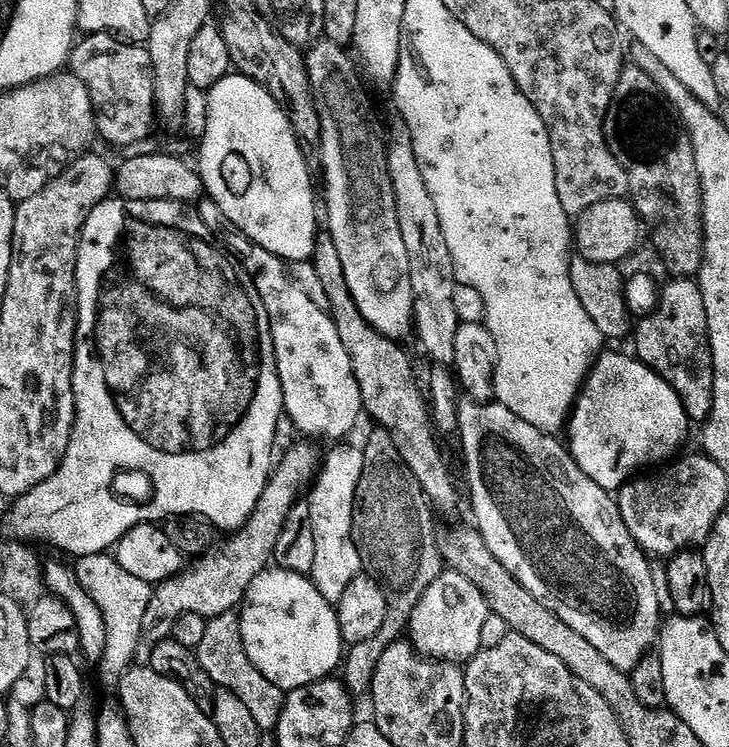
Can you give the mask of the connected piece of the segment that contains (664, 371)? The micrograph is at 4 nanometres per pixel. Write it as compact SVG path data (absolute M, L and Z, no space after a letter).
M676 278L670 281L660 292L660 303L657 309L643 317L636 326L635 353L637 359L665 377L679 393L691 421L707 421L711 412L712 390L708 374L708 358L704 348L704 337L708 335L708 314L705 308L704 295L697 281L690 278Z

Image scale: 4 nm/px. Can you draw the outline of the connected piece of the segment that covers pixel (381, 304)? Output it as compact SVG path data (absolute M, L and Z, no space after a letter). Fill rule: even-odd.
M330 178L330 183L324 186L326 193L326 212L328 214L328 228L330 230L331 247L339 254L339 260L346 262L343 269L348 269L348 273L344 275L347 282L347 288L351 292L352 300L356 304L356 308L363 317L365 323L371 325L376 332L382 334L388 340L397 342L413 335L415 329L415 312L414 300L416 290L413 285L405 285L407 291L407 301L402 302L401 295L387 295L382 290L370 290L366 286L368 280L364 280L362 276L362 266L358 264L356 252L352 252L352 230L350 230L350 220L348 220L348 194L346 194L346 178Z

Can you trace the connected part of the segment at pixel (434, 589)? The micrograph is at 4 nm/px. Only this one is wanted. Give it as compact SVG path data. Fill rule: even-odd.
M455 570L445 571L440 579L435 581L426 593L419 597L417 603L419 603L419 607L416 610L416 624L419 627L419 634L424 636L429 657L442 662L468 662L483 649L484 630L488 624L488 616L491 617L492 611L484 592L472 580Z

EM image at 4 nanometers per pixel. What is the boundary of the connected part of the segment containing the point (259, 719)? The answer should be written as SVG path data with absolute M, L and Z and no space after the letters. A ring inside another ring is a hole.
M237 609L224 613L216 618L209 619L199 646L196 646L198 660L204 672L219 689L229 692L246 704L254 716L257 729L275 731L278 727L281 712L284 710L286 697L284 691L274 682L270 682L253 664L246 662L248 650L242 650L245 644L244 616Z

